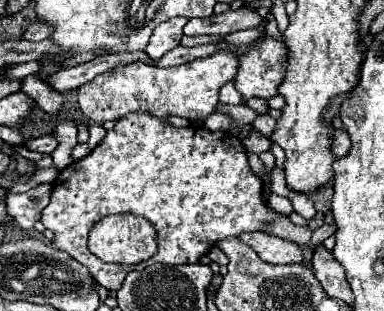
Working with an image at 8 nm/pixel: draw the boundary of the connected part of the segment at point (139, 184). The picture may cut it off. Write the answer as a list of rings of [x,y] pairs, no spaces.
[[[134,112],[134,114],[124,116],[120,122],[116,122],[114,128],[108,130],[108,134],[106,134],[106,138],[102,140],[102,144],[98,144],[86,158],[82,158],[82,160],[78,160],[78,162],[72,162],[70,166],[66,166],[66,168],[58,174],[58,178],[54,180],[52,200],[50,200],[48,208],[44,208],[44,212],[42,212],[42,224],[44,224],[48,230],[52,230],[52,232],[56,234],[54,244],[56,244],[60,250],[68,252],[74,260],[78,260],[80,264],[88,266],[90,272],[92,272],[92,276],[98,280],[98,284],[102,284],[104,288],[108,288],[108,290],[112,290],[112,292],[116,292],[118,288],[122,288],[122,280],[126,278],[128,272],[132,272],[132,270],[142,270],[144,264],[140,264],[138,268],[122,266],[122,264],[106,264],[106,262],[102,262],[100,258],[96,258],[96,256],[88,250],[88,232],[90,232],[90,228],[92,228],[96,222],[100,222],[104,216],[108,216],[108,214],[130,212],[130,214],[136,214],[136,216],[144,216],[146,220],[150,220],[150,222],[154,224],[154,228],[158,230],[158,250],[156,250],[156,254],[154,254],[146,264],[154,264],[154,262],[174,264],[174,266],[176,266],[176,264],[194,264],[194,262],[198,262],[200,256],[206,254],[218,240],[224,240],[224,238],[230,238],[230,236],[238,236],[238,234],[242,234],[242,232],[254,232],[254,230],[266,230],[266,232],[268,232],[270,226],[274,226],[274,234],[276,234],[276,236],[282,236],[282,238],[286,238],[286,240],[290,240],[290,242],[294,242],[294,244],[298,244],[298,246],[308,246],[308,248],[311,247],[315,250],[317,246],[310,244],[312,230],[310,230],[308,226],[294,226],[288,216],[282,216],[282,214],[272,212],[272,210],[266,206],[266,202],[264,202],[262,190],[264,190],[264,182],[250,170],[244,144],[240,142],[238,136],[234,136],[234,134],[230,134],[230,132],[212,132],[212,130],[206,130],[206,128],[202,128],[202,126],[174,128],[172,124],[168,124],[166,118],[156,118],[156,116],[148,114],[148,112]]]

